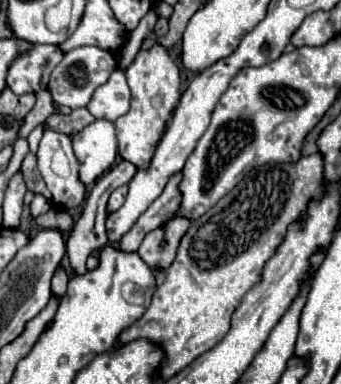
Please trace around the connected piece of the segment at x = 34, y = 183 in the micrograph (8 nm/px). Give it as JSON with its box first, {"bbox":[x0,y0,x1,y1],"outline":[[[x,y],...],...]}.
{"bbox":[21,154,51,200],"outline":[[[27,154],[25,160],[23,160],[23,166],[21,166],[21,172],[23,172],[23,178],[25,178],[25,184],[27,184],[27,190],[35,192],[35,194],[43,194],[47,200],[51,200],[51,192],[47,190],[37,166],[35,166],[35,154]]]}

